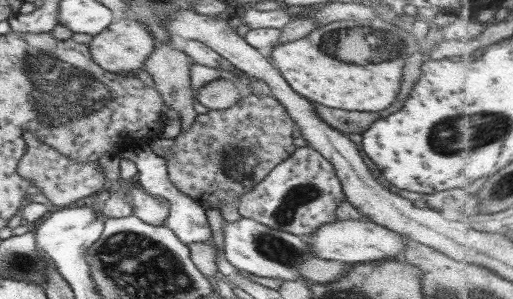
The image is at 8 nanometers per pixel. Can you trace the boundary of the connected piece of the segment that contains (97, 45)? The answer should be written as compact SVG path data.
M131 18L121 19L117 23L110 23L100 33L91 37L87 43L88 55L92 63L99 65L101 69L116 73L120 71L133 71L133 69L142 68L143 62L152 53L153 45L150 34L145 30L145 25L137 23Z

